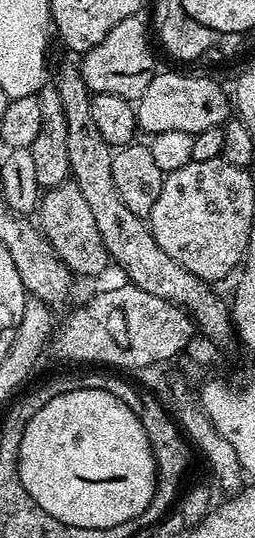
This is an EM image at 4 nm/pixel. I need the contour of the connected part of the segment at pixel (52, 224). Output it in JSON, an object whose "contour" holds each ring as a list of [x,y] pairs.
{"contour":[[[68,180],[46,191],[37,203],[37,225],[47,237],[47,243],[55,249],[55,254],[67,265],[72,275],[99,274],[109,266],[107,249],[101,240],[101,232],[97,232],[97,224],[93,224],[93,216],[89,212],[89,204],[85,204],[85,196],[81,196],[81,188],[77,188],[74,180]]]}

